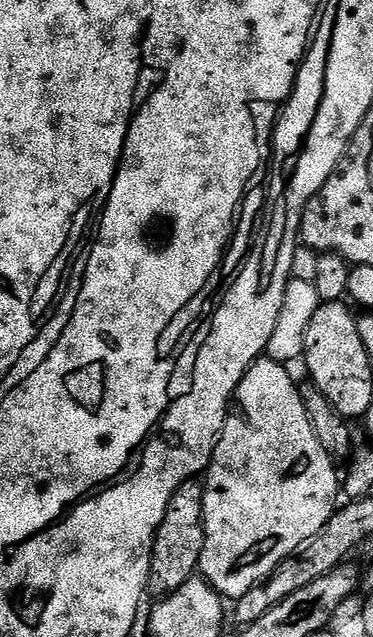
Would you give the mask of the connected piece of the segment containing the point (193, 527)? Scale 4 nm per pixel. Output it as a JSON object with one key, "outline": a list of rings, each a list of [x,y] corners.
{"outline":[[[188,479],[174,489],[174,497],[170,497],[170,505],[166,505],[166,517],[162,517],[162,525],[158,525],[156,530],[147,594],[163,597],[182,589],[182,585],[197,574],[203,548],[204,484],[196,479]]]}

